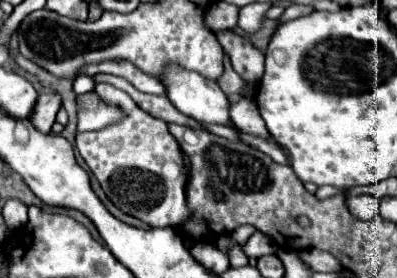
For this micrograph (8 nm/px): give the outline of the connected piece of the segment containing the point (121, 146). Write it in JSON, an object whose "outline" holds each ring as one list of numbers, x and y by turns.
{"outline":[[97,84,95,92,101,98,115,98,115,104,125,110,125,118,119,124,97,132,79,132,75,138,79,154,99,180,107,198,119,210,143,220,149,226,165,228,187,220,187,168,183,162,183,152,177,140,169,134,167,124,143,112,129,94,111,84]]}

